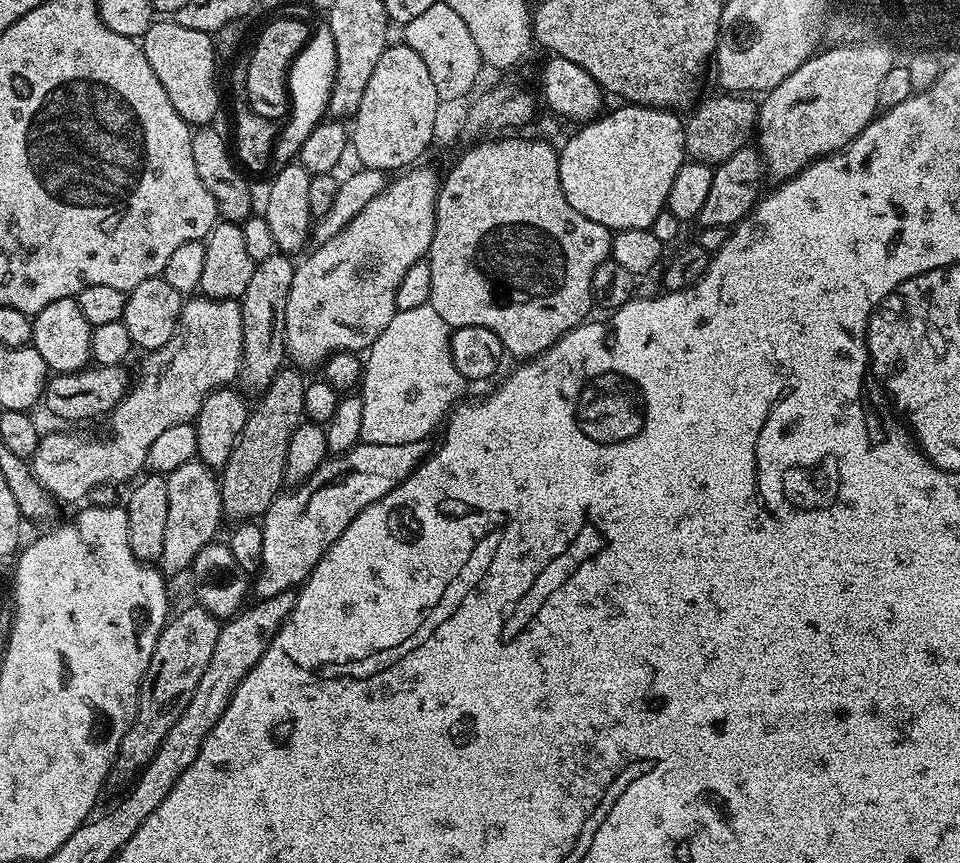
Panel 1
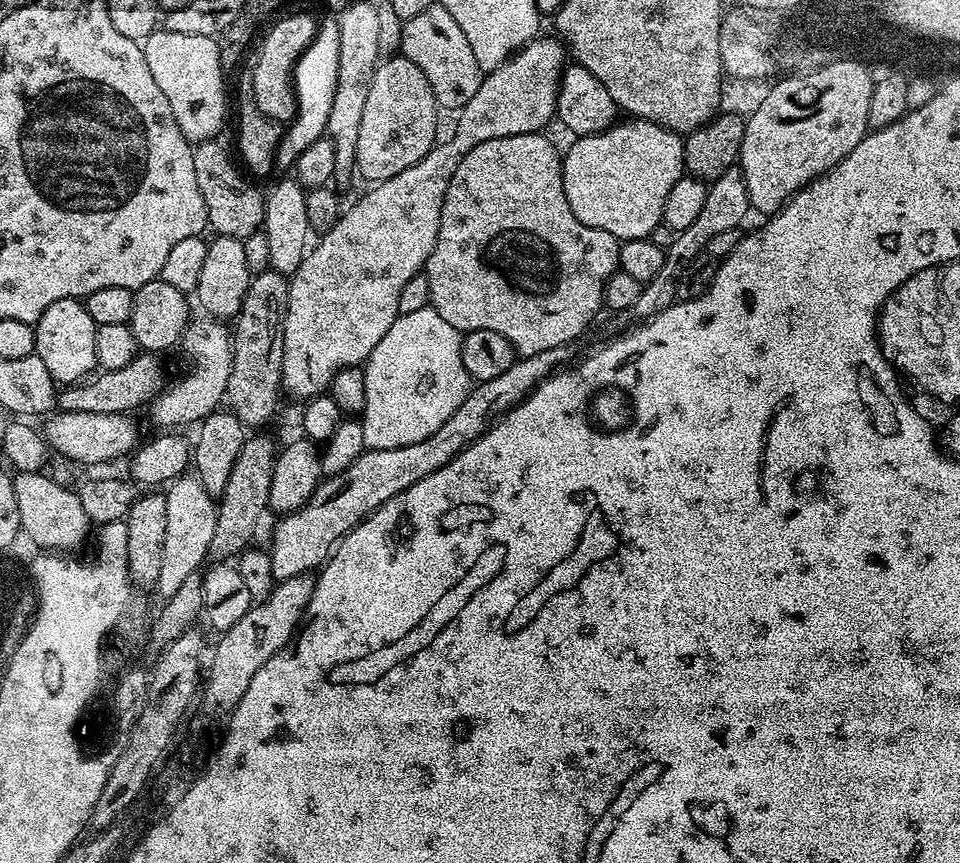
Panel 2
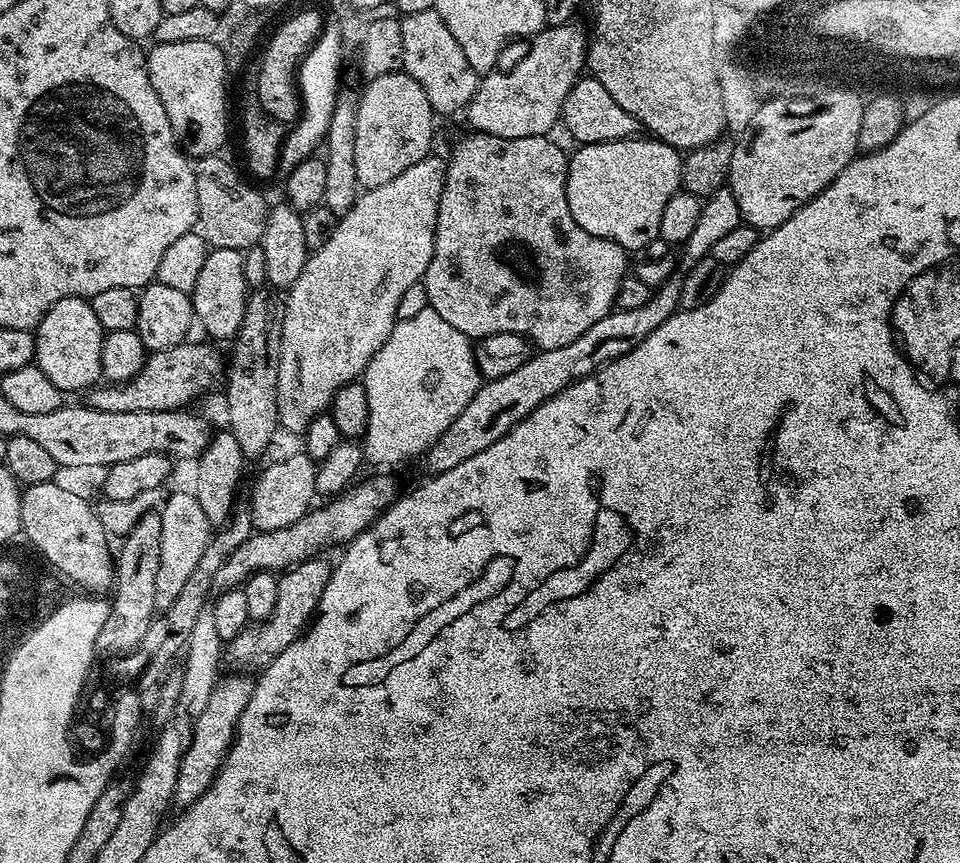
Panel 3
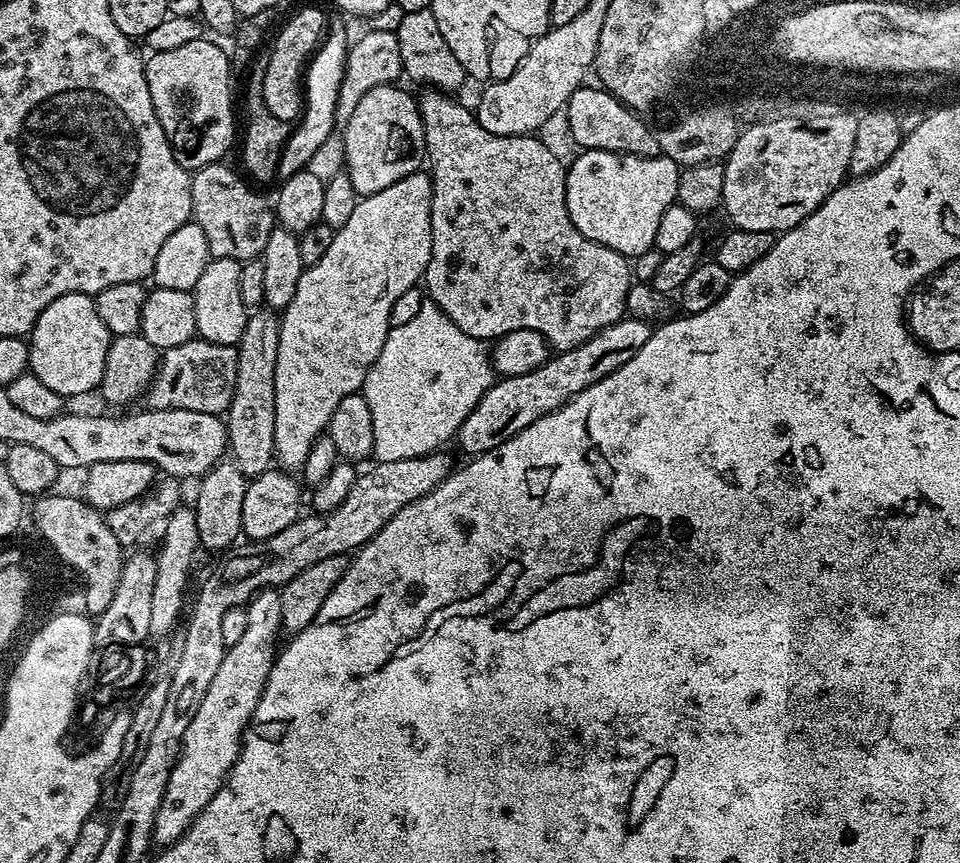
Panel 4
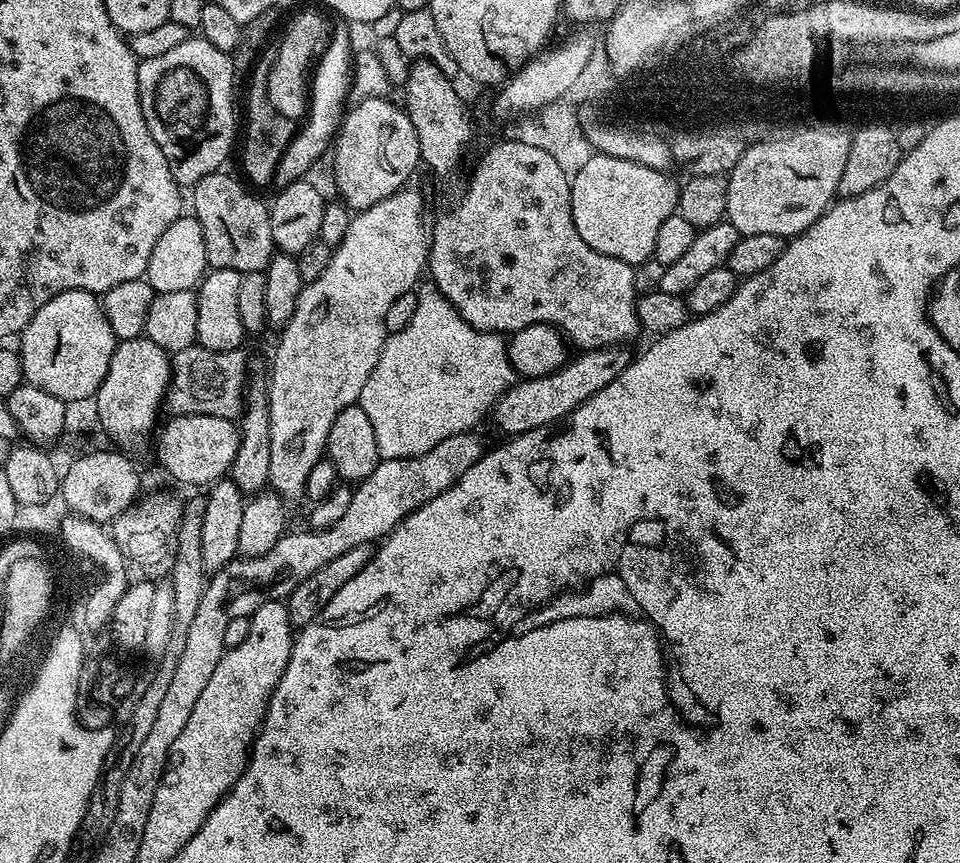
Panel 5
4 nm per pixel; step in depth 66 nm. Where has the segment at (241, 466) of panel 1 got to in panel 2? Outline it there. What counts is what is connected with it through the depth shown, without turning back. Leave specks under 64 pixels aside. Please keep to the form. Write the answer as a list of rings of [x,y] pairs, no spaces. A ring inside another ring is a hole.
[[[252,434],[247,437],[238,454],[238,462],[234,462],[234,470],[230,470],[230,478],[226,480],[226,490],[218,498],[216,506],[216,525],[214,535],[210,537],[208,560],[212,562],[232,562],[253,543],[252,531],[256,523],[269,511],[271,479],[274,475],[278,445],[264,434]]]

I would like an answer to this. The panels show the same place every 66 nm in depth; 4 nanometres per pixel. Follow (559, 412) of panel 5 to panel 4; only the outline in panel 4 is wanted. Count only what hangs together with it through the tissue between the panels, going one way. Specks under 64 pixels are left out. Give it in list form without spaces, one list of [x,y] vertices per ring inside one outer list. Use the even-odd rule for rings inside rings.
[[[625,318],[606,326],[582,342],[582,346],[574,346],[574,350],[549,355],[548,361],[530,370],[530,374],[497,379],[490,390],[486,390],[478,406],[466,414],[466,422],[462,422],[454,437],[455,443],[460,443],[461,450],[468,458],[494,450],[502,442],[514,438],[518,430],[526,430],[530,422],[538,422],[538,418],[568,404],[570,398],[582,394],[582,390],[594,386],[594,382],[602,382],[606,374],[614,374],[618,366],[626,366],[626,362],[630,362],[630,358],[634,358],[634,354],[646,346],[653,330],[649,321]]]

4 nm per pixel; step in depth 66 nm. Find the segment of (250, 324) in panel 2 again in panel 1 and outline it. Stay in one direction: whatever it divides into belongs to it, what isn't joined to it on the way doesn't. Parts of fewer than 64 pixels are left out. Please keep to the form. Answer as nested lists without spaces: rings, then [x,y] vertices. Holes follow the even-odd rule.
[[[277,250],[270,258],[256,261],[250,283],[239,298],[242,314],[242,381],[253,394],[259,394],[270,386],[286,360],[284,347],[284,319],[286,298],[290,298],[290,282],[294,282],[296,264],[291,255]]]

